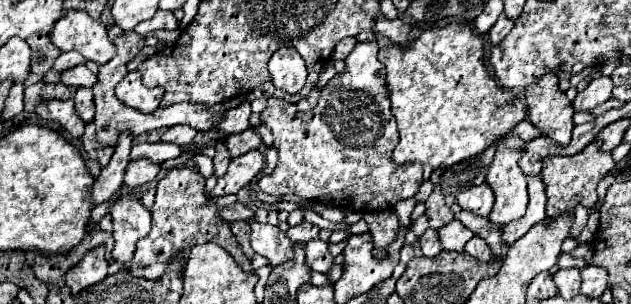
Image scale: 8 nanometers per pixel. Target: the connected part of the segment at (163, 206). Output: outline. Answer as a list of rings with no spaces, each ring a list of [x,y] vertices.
[[[186,166],[168,170],[168,174],[156,186],[156,202],[152,208],[152,230],[148,236],[140,238],[140,242],[136,244],[134,258],[130,260],[128,270],[132,276],[156,280],[164,272],[168,258],[176,250],[190,250],[192,244],[206,244],[206,242],[216,242],[218,246],[226,248],[230,256],[236,258],[236,262],[240,262],[246,272],[252,270],[250,260],[242,258],[244,254],[236,242],[236,236],[230,232],[230,228],[226,230],[228,224],[218,218],[218,208],[210,206],[206,194],[204,196],[202,194],[204,194],[204,180],[200,172],[192,172],[192,168]]]

